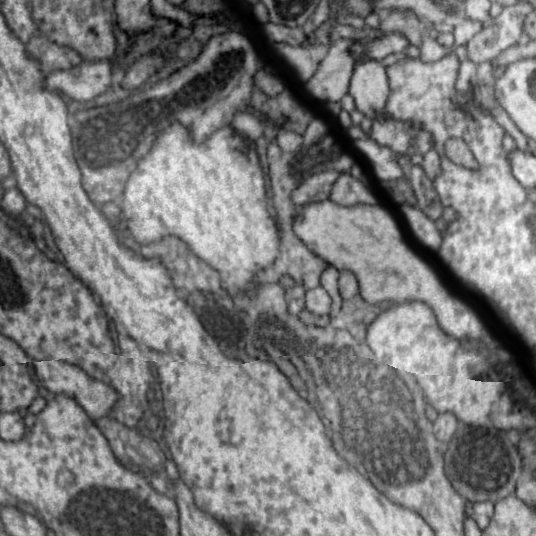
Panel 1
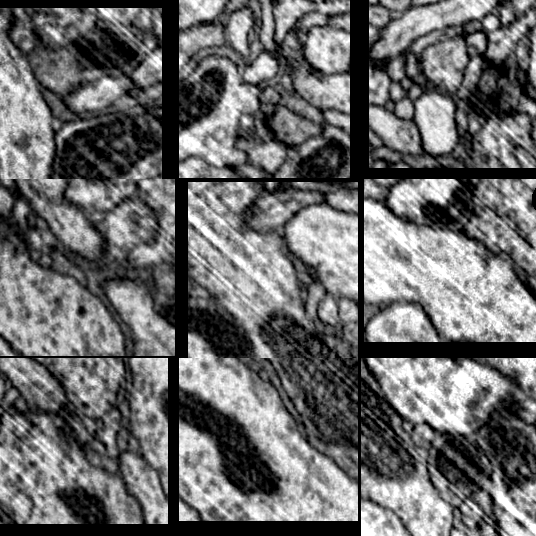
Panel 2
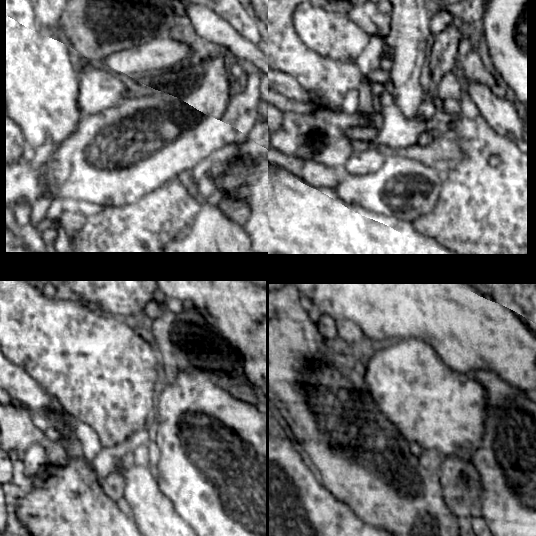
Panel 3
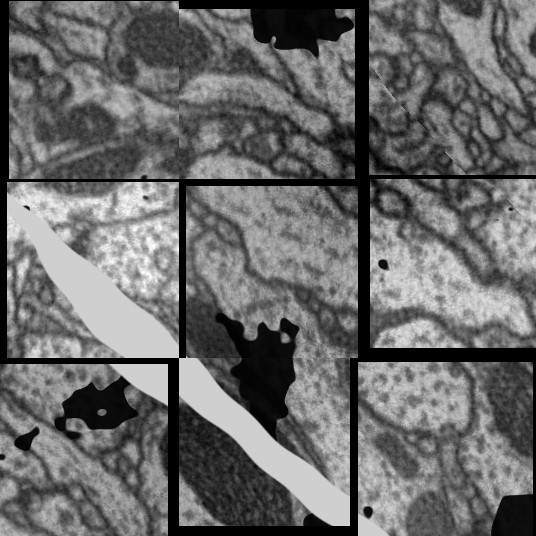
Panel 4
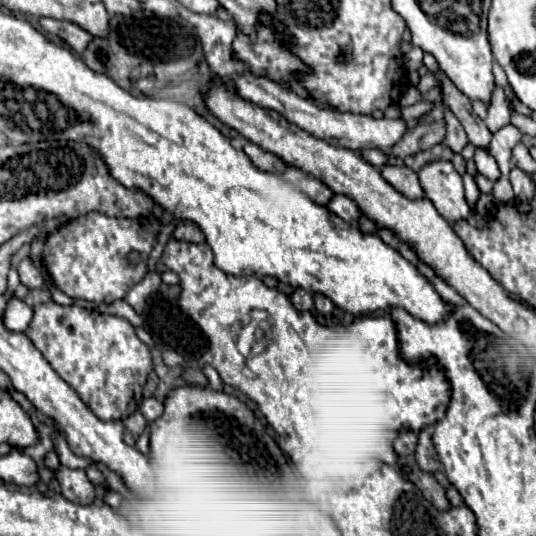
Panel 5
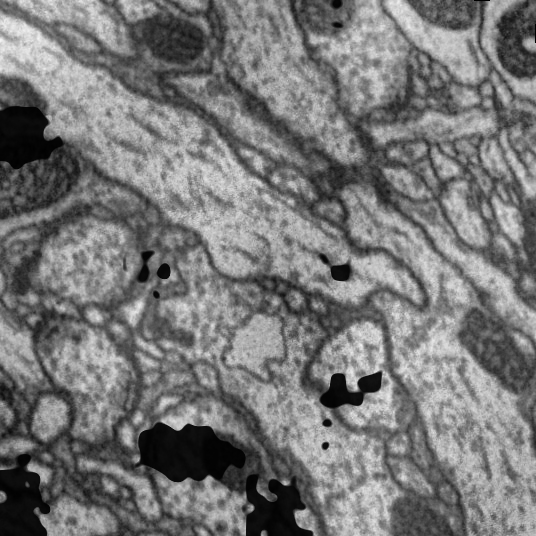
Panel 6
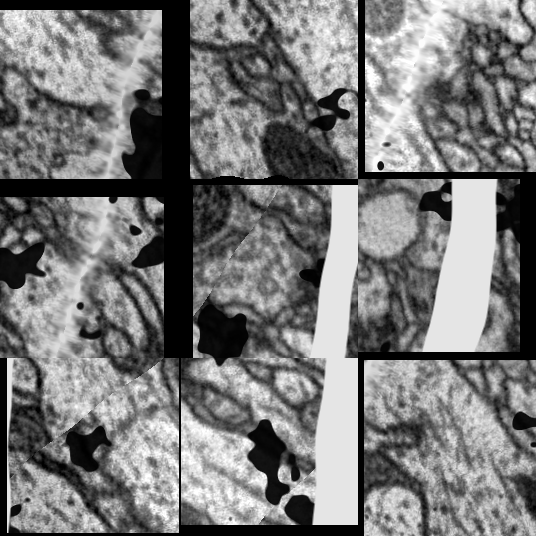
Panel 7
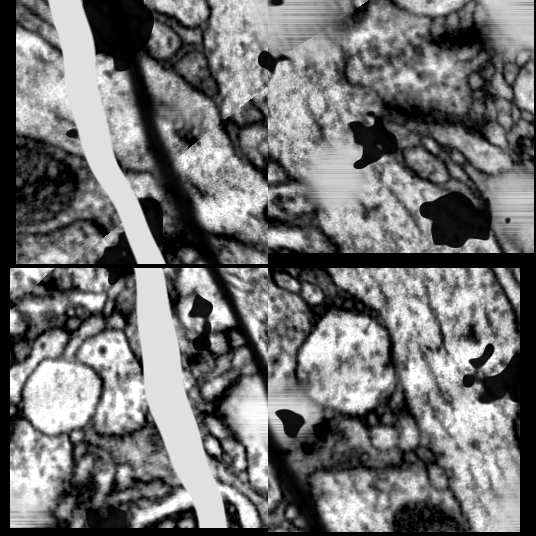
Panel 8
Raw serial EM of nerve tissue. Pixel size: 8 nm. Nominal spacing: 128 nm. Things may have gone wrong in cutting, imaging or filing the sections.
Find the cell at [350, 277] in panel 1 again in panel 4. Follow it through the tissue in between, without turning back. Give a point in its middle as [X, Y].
[351, 325]

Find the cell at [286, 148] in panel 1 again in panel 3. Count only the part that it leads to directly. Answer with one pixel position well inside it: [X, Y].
[267, 137]

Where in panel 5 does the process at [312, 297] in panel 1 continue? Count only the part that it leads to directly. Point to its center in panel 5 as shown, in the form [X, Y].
[303, 301]

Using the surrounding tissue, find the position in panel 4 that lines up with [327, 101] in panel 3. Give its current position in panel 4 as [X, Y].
[381, 122]

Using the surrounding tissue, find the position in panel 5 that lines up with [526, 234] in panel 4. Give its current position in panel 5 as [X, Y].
[491, 244]

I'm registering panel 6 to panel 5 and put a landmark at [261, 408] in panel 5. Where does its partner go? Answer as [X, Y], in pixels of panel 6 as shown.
[261, 408]

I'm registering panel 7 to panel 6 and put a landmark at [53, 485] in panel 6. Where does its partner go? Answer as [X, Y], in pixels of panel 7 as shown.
[385, 295]

